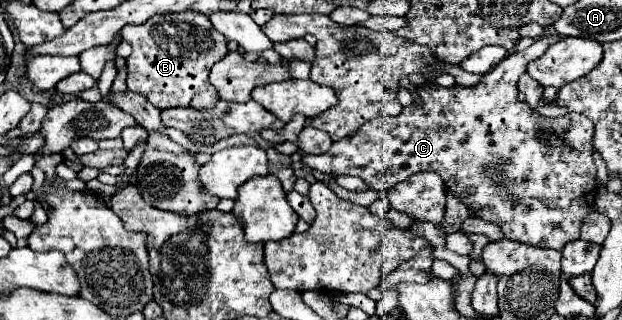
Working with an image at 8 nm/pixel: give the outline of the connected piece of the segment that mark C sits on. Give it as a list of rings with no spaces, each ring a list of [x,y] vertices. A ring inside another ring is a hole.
[[[538,38],[530,48],[508,54],[496,68],[484,74],[484,78],[476,86],[458,84],[452,88],[444,88],[434,82],[428,82],[420,90],[420,96],[424,100],[422,108],[410,104],[398,116],[378,116],[360,126],[354,138],[342,138],[334,142],[332,148],[324,154],[306,154],[302,156],[302,162],[322,174],[360,176],[372,190],[378,192],[388,190],[390,186],[406,180],[416,172],[436,172],[442,176],[448,190],[456,192],[462,202],[470,210],[474,210],[476,216],[498,224],[504,236],[540,248],[562,250],[568,242],[580,238],[580,222],[588,212],[594,210],[596,166],[590,152],[590,138],[594,134],[594,126],[586,116],[576,112],[568,112],[557,118],[540,116],[526,102],[518,100],[516,88],[516,82],[520,74],[526,72],[528,62],[540,58],[546,48],[556,40],[560,38]],[[545,131],[554,132],[564,138],[566,146],[544,146],[536,134]]]

